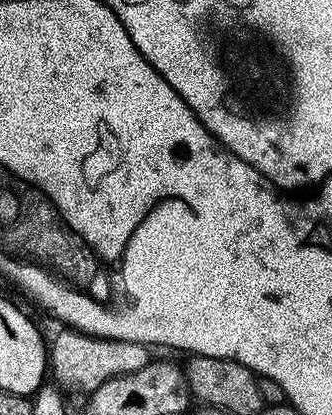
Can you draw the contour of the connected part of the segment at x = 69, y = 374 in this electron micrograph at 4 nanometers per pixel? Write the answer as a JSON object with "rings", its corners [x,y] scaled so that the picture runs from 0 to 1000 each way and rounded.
{"rings":[[[196,786],[178,793],[178,800],[145,810],[145,896],[160,923],[187,940],[226,935],[247,949],[268,949],[289,940],[289,930],[325,920],[325,911],[434,892],[434,882],[458,865],[455,841],[422,824],[268,810],[262,800],[235,800]]]}

